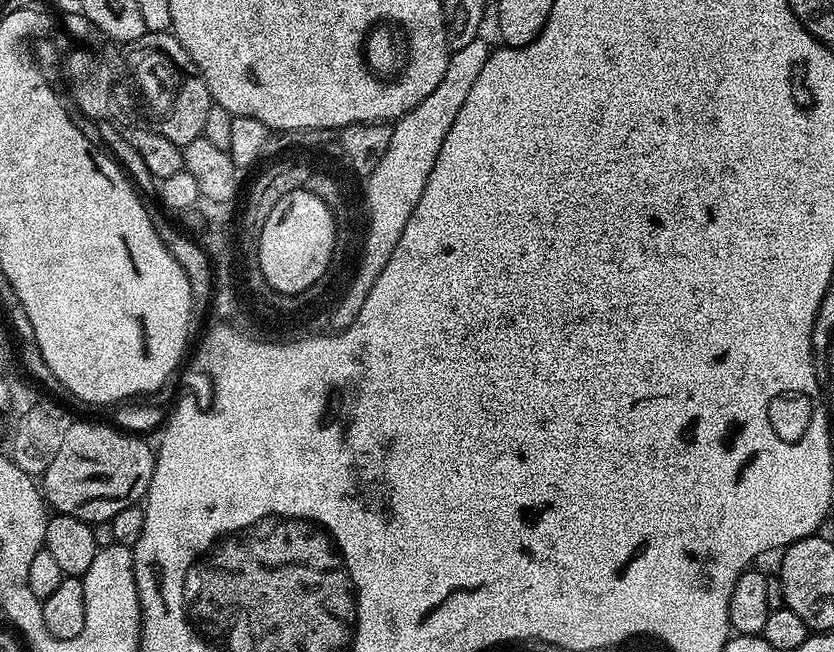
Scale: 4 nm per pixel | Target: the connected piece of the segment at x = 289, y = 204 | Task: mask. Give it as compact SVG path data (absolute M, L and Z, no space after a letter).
M307 187L285 193L271 210L255 241L254 255L260 263L265 285L282 296L298 297L307 292L327 274L335 238L336 219L322 198L310 194Z

